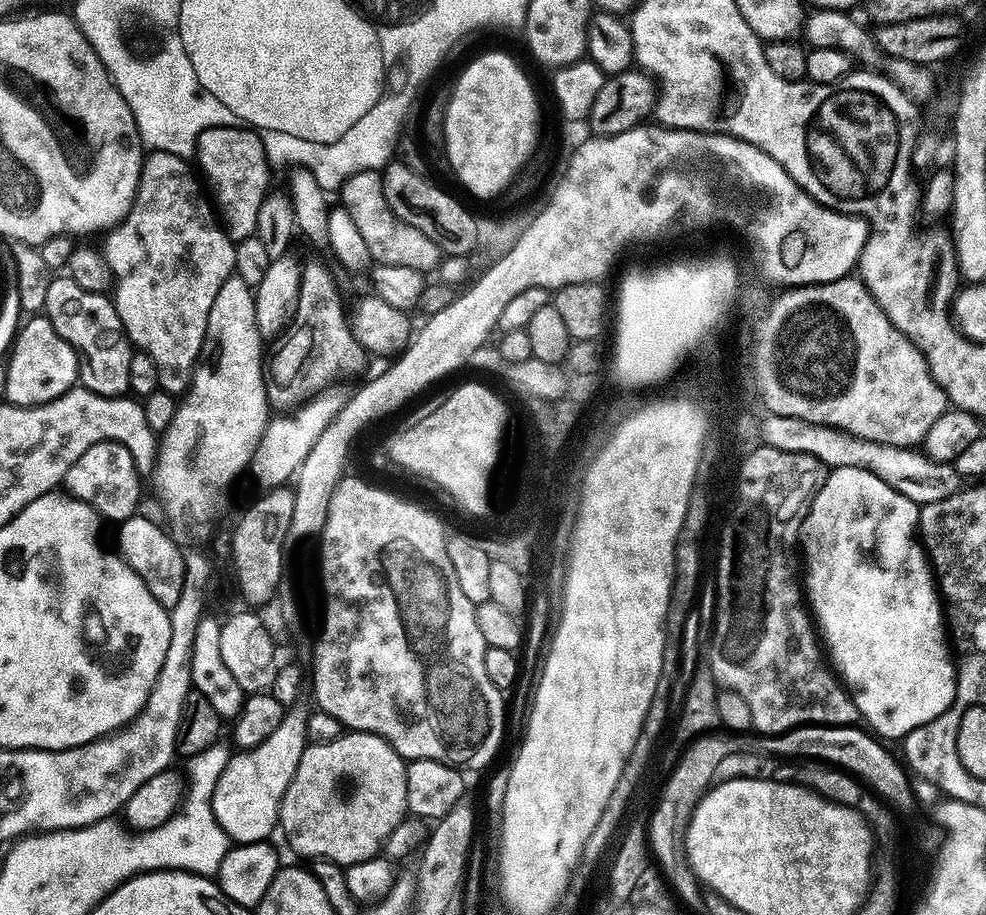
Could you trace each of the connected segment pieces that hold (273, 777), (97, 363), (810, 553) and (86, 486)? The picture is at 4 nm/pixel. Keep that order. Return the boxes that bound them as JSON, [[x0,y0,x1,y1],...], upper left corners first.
[[212,702,308,844],[43,275,134,396],[800,468,957,741],[63,440,142,522]]

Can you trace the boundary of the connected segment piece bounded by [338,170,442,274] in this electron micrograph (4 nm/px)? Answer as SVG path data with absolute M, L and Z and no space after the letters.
M362 170L354 174L338 189L339 203L349 212L354 220L362 239L373 261L377 265L389 264L390 266L410 266L410 270L428 274L440 267L442 253L440 247L422 230L414 230L394 210L390 210L390 202L386 202L384 193L384 178L377 170Z

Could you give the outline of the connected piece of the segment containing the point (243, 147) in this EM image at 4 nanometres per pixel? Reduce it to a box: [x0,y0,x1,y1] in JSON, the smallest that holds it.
[194,126,270,242]

